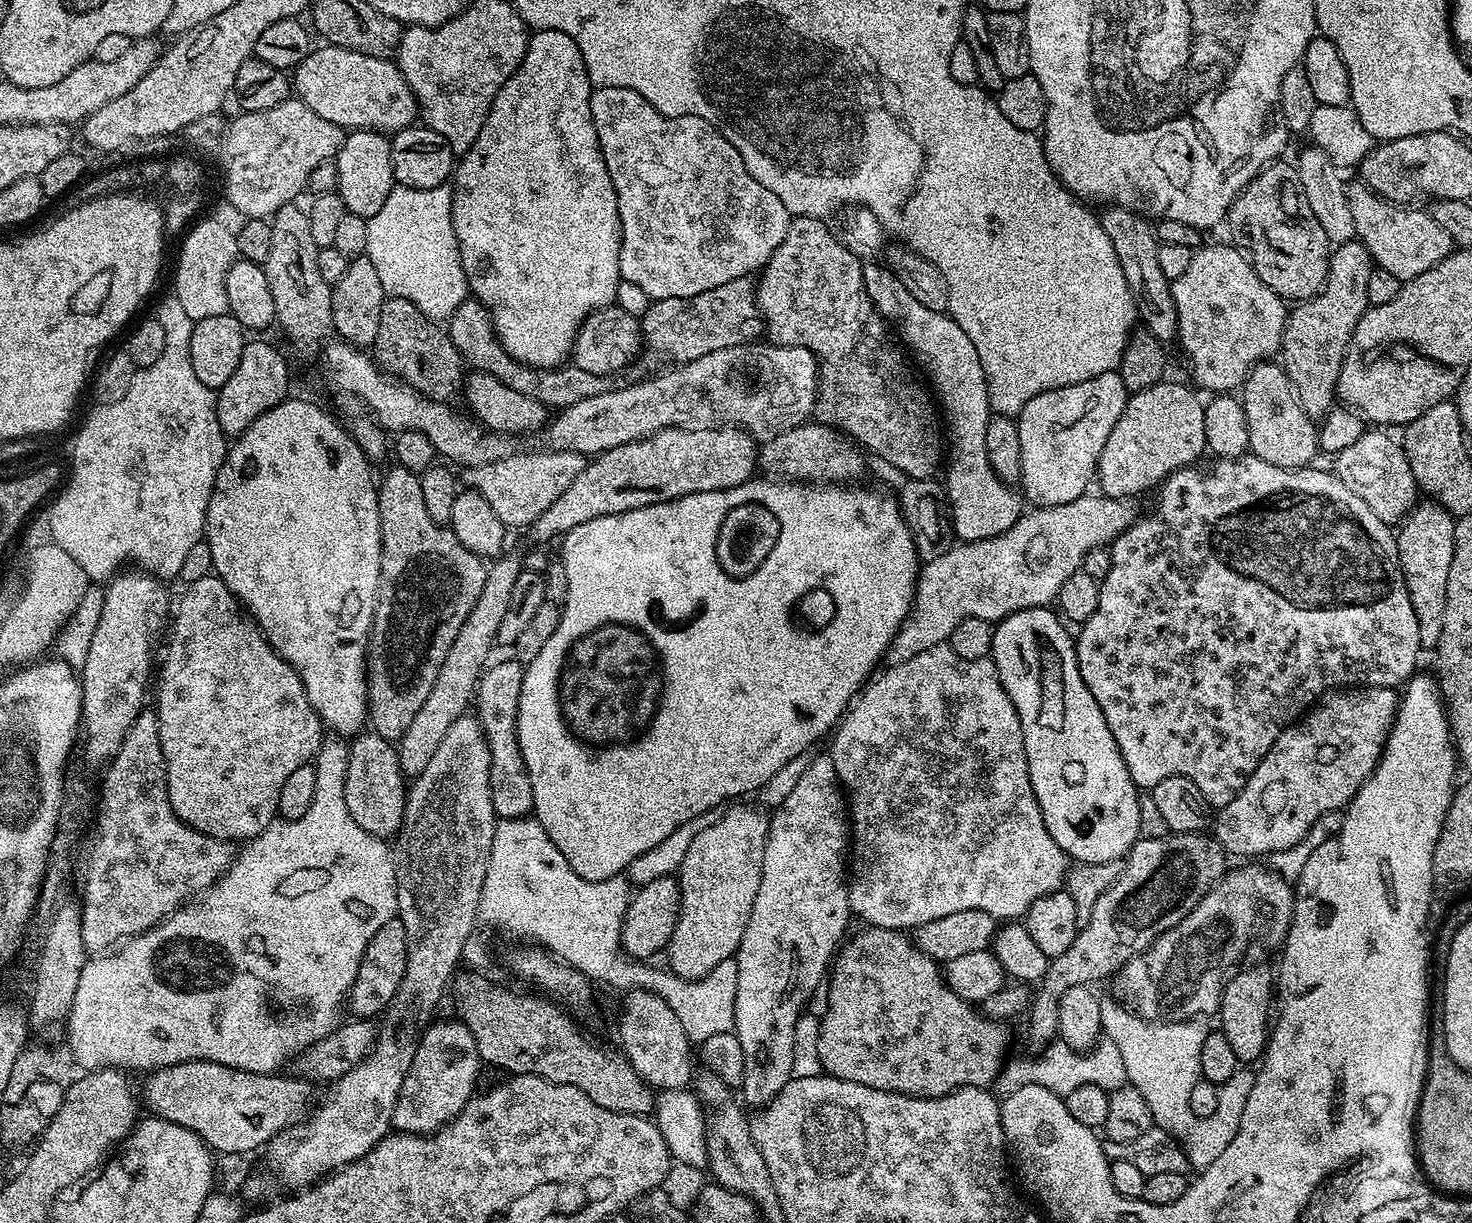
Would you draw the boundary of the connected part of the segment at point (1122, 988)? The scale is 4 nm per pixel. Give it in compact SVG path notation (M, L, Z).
M1248 862L1245 868L1229 867L1225 874L1211 890L1194 906L1176 927L1163 932L1150 947L1117 971L1113 979L1115 995L1132 1011L1144 1020L1153 1022L1176 1023L1178 1021L1196 1020L1219 1013L1220 999L1224 993L1230 973L1241 963L1244 951L1255 940L1264 944L1283 945L1288 927L1292 921L1292 908L1296 905L1294 888L1289 881L1282 879L1271 867L1259 868L1259 863Z

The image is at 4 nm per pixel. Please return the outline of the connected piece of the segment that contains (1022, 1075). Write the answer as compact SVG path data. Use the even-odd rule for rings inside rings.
M1107 1038L1101 1039L1095 1048L1090 1048L1086 1052L1075 1052L1069 1044L1053 1042L1044 1049L1042 1054L1033 1055L1031 1058L1033 1060L1009 1059L1000 1074L999 1087L1002 1086L1004 1090L1011 1090L1033 1084L1034 1086L1046 1086L1046 1090L1055 1092L1058 1096L1066 1097L1070 1094L1070 1090L1078 1090L1078 1086L1093 1084L1094 1086L1115 1090L1125 1087L1128 1079L1126 1066L1122 1066L1122 1054L1118 1054L1118 1046L1114 1046L1114 1042L1110 1042Z

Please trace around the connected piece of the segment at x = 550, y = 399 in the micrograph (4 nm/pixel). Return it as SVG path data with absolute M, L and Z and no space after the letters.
M475 298L464 300L455 311L453 319L459 321L463 316L467 336L466 339L461 339L460 349L469 369L498 378L502 386L510 386L510 390L518 390L518 394L526 394L526 398L534 398L542 402L549 410L569 408L574 406L574 402L582 402L582 398L594 398L594 394L605 391L605 377L595 376L581 368L575 366L532 368L528 364L518 362L510 354L506 354L506 350L500 345L500 339L496 337L492 315L480 305L479 300Z

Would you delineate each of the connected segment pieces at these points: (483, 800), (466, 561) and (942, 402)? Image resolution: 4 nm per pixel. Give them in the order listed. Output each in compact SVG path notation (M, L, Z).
M465 714L450 726L446 738L438 746L426 770L411 781L404 801L404 824L395 837L394 893L396 910L402 926L406 926L406 974L392 999L386 1016L404 1020L408 1012L428 1012L449 991L462 964L466 942L474 934L480 911L482 882L486 882L486 866L494 846L494 830L498 817L490 794L490 750L484 731L475 715Z
M392 466L392 469L385 474L384 477L379 477L378 491L376 493L378 498L378 514L380 515L380 594L376 602L376 613L372 619L372 634L368 638L368 659L366 661L366 671L368 673L368 719L367 723L370 725L371 731L377 732L382 738L396 742L402 734L406 734L406 726L410 726L410 722L414 722L414 714L418 714L418 709L421 708L422 702L426 702L430 690L434 686L434 678L438 678L438 670L442 666L442 662L446 658L446 654L450 654L450 646L454 646L454 638L458 638L458 632L462 630L462 626L466 622L466 618L470 614L470 610L474 610L474 602L478 602L478 594L482 594L482 586L486 586L486 574L488 568L485 561L478 554L474 554L470 550L466 550L466 546L462 546L462 542L458 542L458 538L453 534L451 527L434 522L434 518L430 518L430 513L426 511L426 501L422 499L422 486L420 485L420 478L417 473L406 470L399 466Z
M865 263L862 282L866 286L866 294L870 294L870 302L880 311L880 317L891 325L902 344L904 339L903 347L910 356L912 351L911 359L916 359L921 370L928 375L927 383L942 409L946 444L952 447L946 452L947 459L948 456L952 459L948 464L946 504L952 507L955 539L960 542L985 540L1010 530L1010 526L1014 526L1016 519L1022 515L1022 496L1015 487L1000 481L986 454L986 426L990 415L988 383L978 350L974 350L974 342L966 338L966 330L962 330L962 326L958 326L958 322L954 322L947 312L922 306L922 302L918 302L918 298L914 298L914 294L910 294L910 290L906 290L906 286L902 286L902 282L898 282L896 275L888 271L883 263Z

